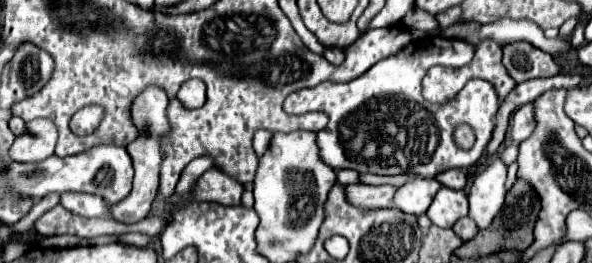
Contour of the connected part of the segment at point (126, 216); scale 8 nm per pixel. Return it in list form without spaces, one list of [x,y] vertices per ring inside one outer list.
[[[147,86],[143,92],[139,92],[131,104],[131,120],[133,124],[139,128],[139,136],[127,146],[127,152],[133,160],[133,168],[135,168],[135,176],[137,176],[137,186],[133,186],[131,194],[117,202],[115,206],[111,206],[111,216],[119,222],[125,224],[133,224],[143,220],[149,210],[151,204],[155,200],[157,194],[157,186],[159,186],[159,168],[161,168],[161,158],[163,154],[163,138],[171,132],[169,126],[169,118],[167,118],[167,106],[169,106],[169,96],[163,88],[159,86]]]

